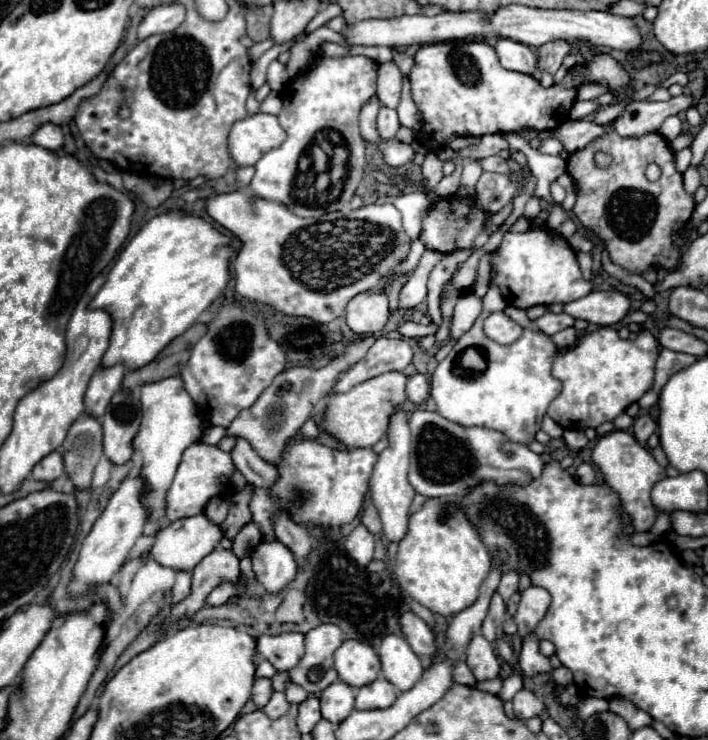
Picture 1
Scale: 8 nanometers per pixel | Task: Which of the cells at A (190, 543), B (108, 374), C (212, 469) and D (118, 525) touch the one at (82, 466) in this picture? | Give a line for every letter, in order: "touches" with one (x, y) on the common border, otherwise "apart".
A: apart
B: touches (92, 415)
C: apart
D: apart

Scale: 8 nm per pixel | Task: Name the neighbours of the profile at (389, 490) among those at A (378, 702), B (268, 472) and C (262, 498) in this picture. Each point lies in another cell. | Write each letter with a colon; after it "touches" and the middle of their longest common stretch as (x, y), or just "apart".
A: apart
B: apart
C: touches (371, 474)

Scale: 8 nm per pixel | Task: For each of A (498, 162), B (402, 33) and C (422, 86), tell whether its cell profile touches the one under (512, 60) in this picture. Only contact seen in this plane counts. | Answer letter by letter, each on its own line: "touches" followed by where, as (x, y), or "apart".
A: apart
B: touches (518, 42)
C: touches (507, 68)

